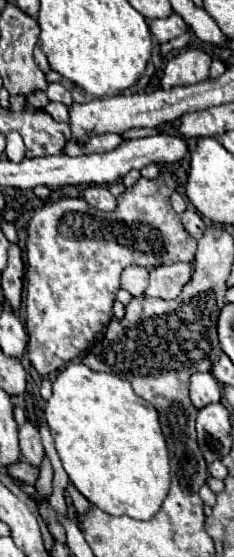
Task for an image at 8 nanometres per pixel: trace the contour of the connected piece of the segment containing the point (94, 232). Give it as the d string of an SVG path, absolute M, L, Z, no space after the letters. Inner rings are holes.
M167 169L155 181L141 177L133 187L117 197L117 209L111 213L87 205L85 199L59 199L35 209L27 227L27 351L31 365L39 375L49 377L69 361L89 351L91 343L105 331L113 319L113 301L119 291L119 275L129 265L159 267L173 263L191 263L197 241L185 231L179 215L173 211L169 197L175 191L175 175Z

